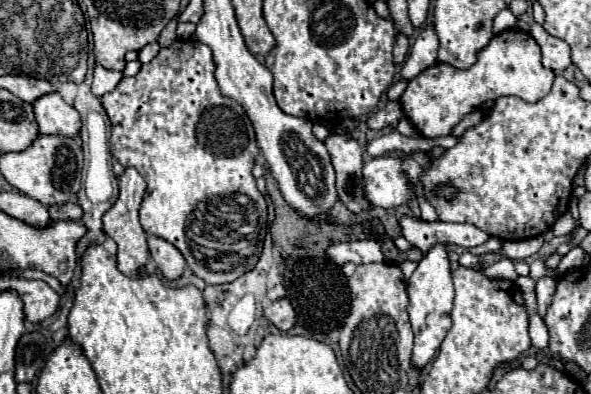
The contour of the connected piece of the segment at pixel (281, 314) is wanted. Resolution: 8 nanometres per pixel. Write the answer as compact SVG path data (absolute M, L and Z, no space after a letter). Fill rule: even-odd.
M285 298L267 304L263 314L271 320L271 324L275 324L283 332L291 330L293 324L295 324L295 310L293 310L293 306Z

